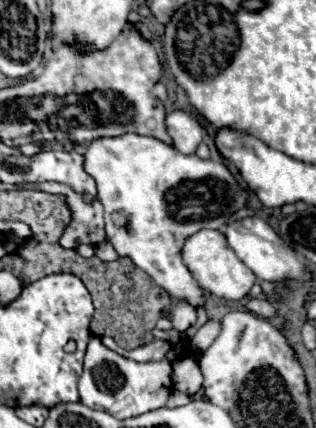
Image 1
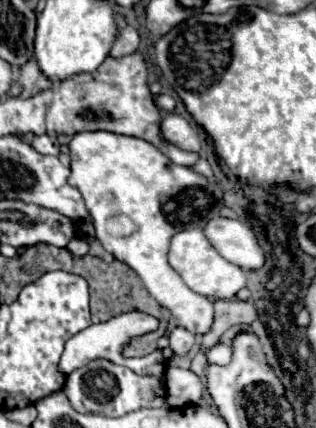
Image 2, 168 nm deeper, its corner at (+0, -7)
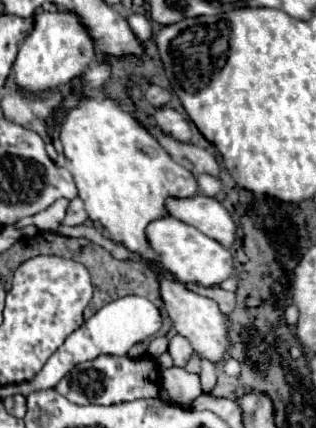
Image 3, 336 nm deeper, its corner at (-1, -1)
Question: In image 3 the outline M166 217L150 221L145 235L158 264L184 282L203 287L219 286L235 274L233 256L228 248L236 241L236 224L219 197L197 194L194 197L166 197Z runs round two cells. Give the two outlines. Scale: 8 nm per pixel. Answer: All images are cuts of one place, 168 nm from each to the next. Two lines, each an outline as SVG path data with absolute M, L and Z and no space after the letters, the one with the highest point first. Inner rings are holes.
M197 194L194 197L166 197L164 209L167 216L175 217L186 225L231 248L236 241L236 224L219 197Z
M166 216L150 221L145 228L145 235L154 256L158 257L158 264L180 281L214 287L235 274L233 256L228 248L175 217Z

